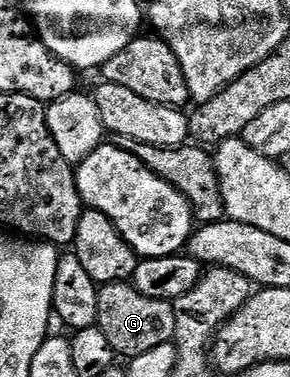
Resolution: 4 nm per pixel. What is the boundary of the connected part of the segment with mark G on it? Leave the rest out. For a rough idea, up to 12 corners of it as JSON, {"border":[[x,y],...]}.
{"border":[[103,283],[96,326],[119,356],[173,340],[171,300]]}

